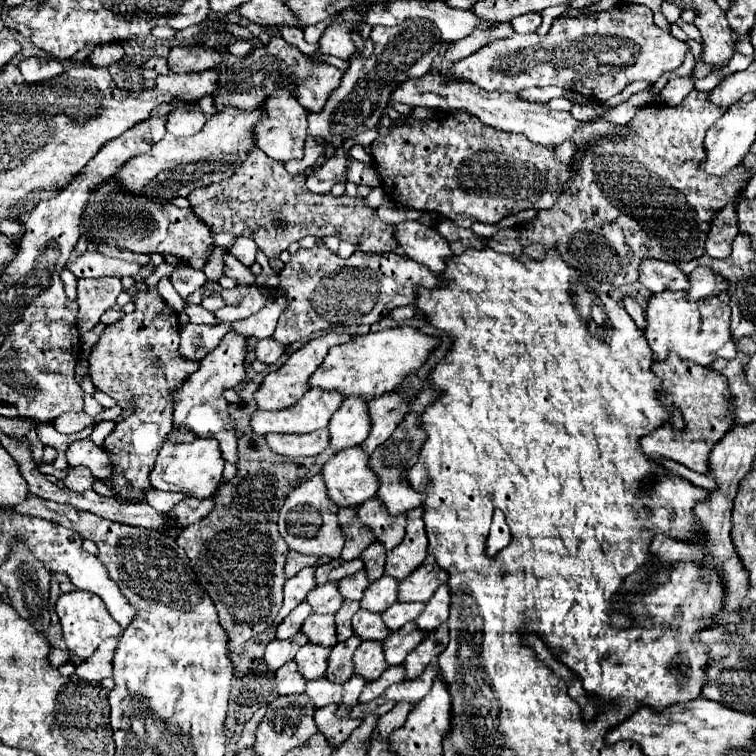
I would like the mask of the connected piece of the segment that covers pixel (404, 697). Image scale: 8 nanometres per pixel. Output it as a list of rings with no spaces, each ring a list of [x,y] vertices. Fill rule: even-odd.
[[[430,663],[424,673],[416,679],[406,679],[402,683],[394,683],[392,687],[386,689],[384,697],[394,699],[394,701],[410,701],[410,703],[418,703],[432,687],[434,677],[438,675],[438,665]]]

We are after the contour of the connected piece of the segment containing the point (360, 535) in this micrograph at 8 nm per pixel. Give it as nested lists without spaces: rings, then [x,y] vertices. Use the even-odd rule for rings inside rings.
[[[342,507],[338,511],[342,531],[346,533],[346,545],[342,551],[342,559],[356,559],[362,555],[362,551],[376,541],[374,533],[360,521],[356,519],[358,509],[356,507]]]

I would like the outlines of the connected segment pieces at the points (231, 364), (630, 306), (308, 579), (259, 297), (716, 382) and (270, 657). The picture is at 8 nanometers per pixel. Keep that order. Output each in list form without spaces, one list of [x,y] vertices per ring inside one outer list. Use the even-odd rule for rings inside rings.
[[[236,331],[224,335],[220,345],[204,357],[200,369],[186,379],[182,391],[176,393],[176,411],[174,425],[186,425],[198,437],[216,437],[222,447],[222,455],[232,465],[238,463],[238,437],[236,437],[236,421],[230,417],[230,403],[224,399],[226,389],[234,389],[246,379],[246,353],[248,353],[248,337]]]
[[[624,299],[622,301],[622,305],[624,305],[624,309],[628,311],[628,315],[634,319],[634,323],[640,327],[640,331],[644,331],[646,329],[646,317],[644,317],[644,309],[634,301],[634,299]]]
[[[306,567],[302,571],[298,571],[294,577],[288,579],[286,587],[284,587],[284,607],[278,613],[278,619],[274,621],[274,625],[282,623],[282,619],[296,607],[300,605],[306,595],[316,587],[316,579],[314,579],[314,571],[316,567]]]
[[[252,285],[250,293],[238,303],[238,305],[230,305],[230,307],[222,307],[216,311],[216,317],[226,321],[226,323],[234,323],[240,319],[246,319],[248,315],[258,313],[268,299],[268,289],[262,285]]]
[[[669,353],[664,361],[656,361],[651,367],[652,371],[662,379],[665,392],[659,397],[666,403],[676,403],[680,407],[686,431],[674,431],[670,423],[658,427],[652,433],[640,439],[640,447],[650,455],[658,459],[672,459],[676,463],[682,463],[684,467],[696,471],[696,473],[708,473],[708,459],[712,447],[724,437],[724,433],[734,423],[734,411],[732,411],[732,393],[728,389],[728,379],[724,375],[718,375],[714,369],[706,369],[691,361],[684,361],[676,353]],[[667,373],[679,373],[680,381],[672,383]]]
[[[296,633],[294,637],[286,639],[286,641],[280,641],[280,639],[274,639],[266,645],[266,655],[264,655],[264,661],[268,663],[270,669],[280,669],[282,665],[286,665],[288,661],[294,659],[296,651],[308,643],[308,637],[304,633]]]

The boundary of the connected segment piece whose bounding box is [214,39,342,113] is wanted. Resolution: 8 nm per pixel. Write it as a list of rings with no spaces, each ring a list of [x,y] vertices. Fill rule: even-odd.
[[[270,39],[268,45],[254,49],[244,59],[234,59],[226,67],[220,69],[218,89],[214,93],[214,107],[224,111],[224,107],[234,109],[256,109],[260,103],[274,91],[278,85],[288,85],[288,81],[298,83],[298,99],[300,105],[308,113],[320,113],[330,97],[330,93],[338,87],[342,73],[336,67],[330,67],[328,63],[312,63],[310,57],[302,55],[298,49],[288,45],[284,39]]]

